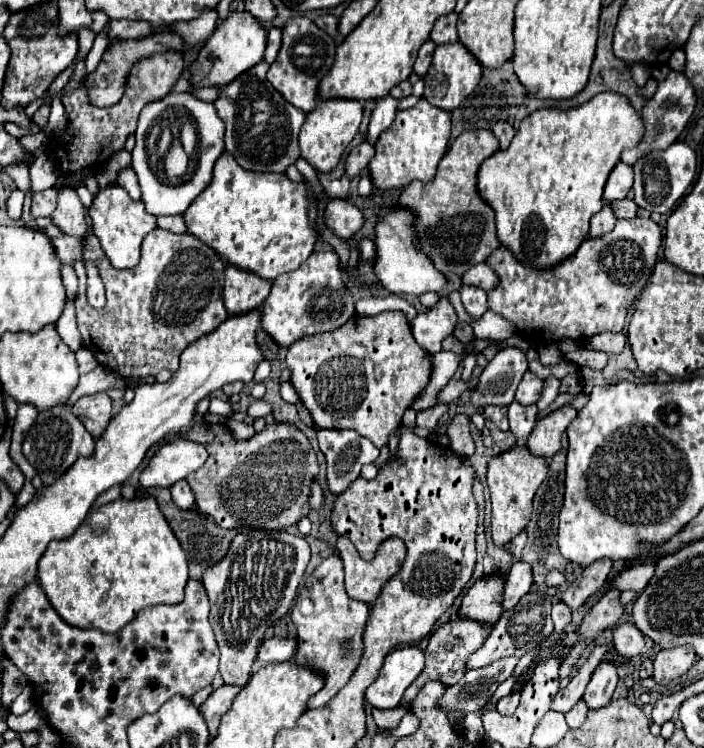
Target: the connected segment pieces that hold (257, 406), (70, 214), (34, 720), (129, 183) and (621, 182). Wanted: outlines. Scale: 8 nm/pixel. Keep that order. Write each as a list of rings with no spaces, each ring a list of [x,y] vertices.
[[[257,400],[249,406],[249,416],[251,418],[259,418],[259,416],[267,416],[271,412],[271,404],[263,402],[263,400]]]
[[[63,188],[59,192],[59,202],[51,218],[55,220],[57,228],[61,228],[65,234],[71,234],[71,236],[83,236],[87,230],[85,206],[81,204],[73,188]]]
[[[35,704],[31,706],[25,714],[21,716],[15,716],[15,714],[9,714],[7,716],[7,726],[15,732],[27,732],[27,730],[37,730],[41,724],[45,724],[45,716],[43,716],[43,710]]]
[[[123,168],[123,170],[119,170],[119,174],[117,174],[117,184],[123,186],[133,200],[139,200],[139,198],[141,198],[141,192],[139,192],[139,186],[137,186],[137,176],[133,174],[133,168]]]
[[[619,162],[609,174],[603,198],[607,202],[615,202],[615,200],[625,198],[631,190],[631,184],[633,184],[633,168],[625,162]]]

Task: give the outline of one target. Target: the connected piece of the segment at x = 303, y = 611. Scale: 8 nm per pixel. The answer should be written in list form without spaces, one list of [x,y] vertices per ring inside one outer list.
[[[331,554],[307,578],[305,586],[297,594],[295,608],[291,610],[291,622],[297,630],[297,650],[293,662],[297,666],[309,666],[325,678],[325,686],[309,698],[309,708],[327,704],[357,670],[363,656],[363,630],[367,616],[369,606],[365,602],[349,598],[349,594],[345,592],[343,560],[339,558],[339,554]]]

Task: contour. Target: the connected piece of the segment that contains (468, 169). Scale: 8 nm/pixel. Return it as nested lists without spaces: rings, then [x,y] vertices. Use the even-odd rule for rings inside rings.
[[[465,130],[451,144],[439,162],[437,174],[429,182],[413,180],[399,196],[399,204],[415,210],[417,232],[423,250],[433,258],[443,274],[465,274],[471,266],[483,262],[497,246],[495,212],[477,190],[477,170],[485,158],[499,150],[499,140],[491,130]]]

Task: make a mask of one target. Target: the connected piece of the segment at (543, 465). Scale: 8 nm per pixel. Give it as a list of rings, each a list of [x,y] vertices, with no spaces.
[[[513,446],[489,460],[487,466],[487,484],[491,492],[493,518],[491,518],[491,534],[497,546],[505,546],[511,542],[529,522],[533,496],[539,484],[547,476],[547,462],[541,456],[533,456],[527,446]]]

